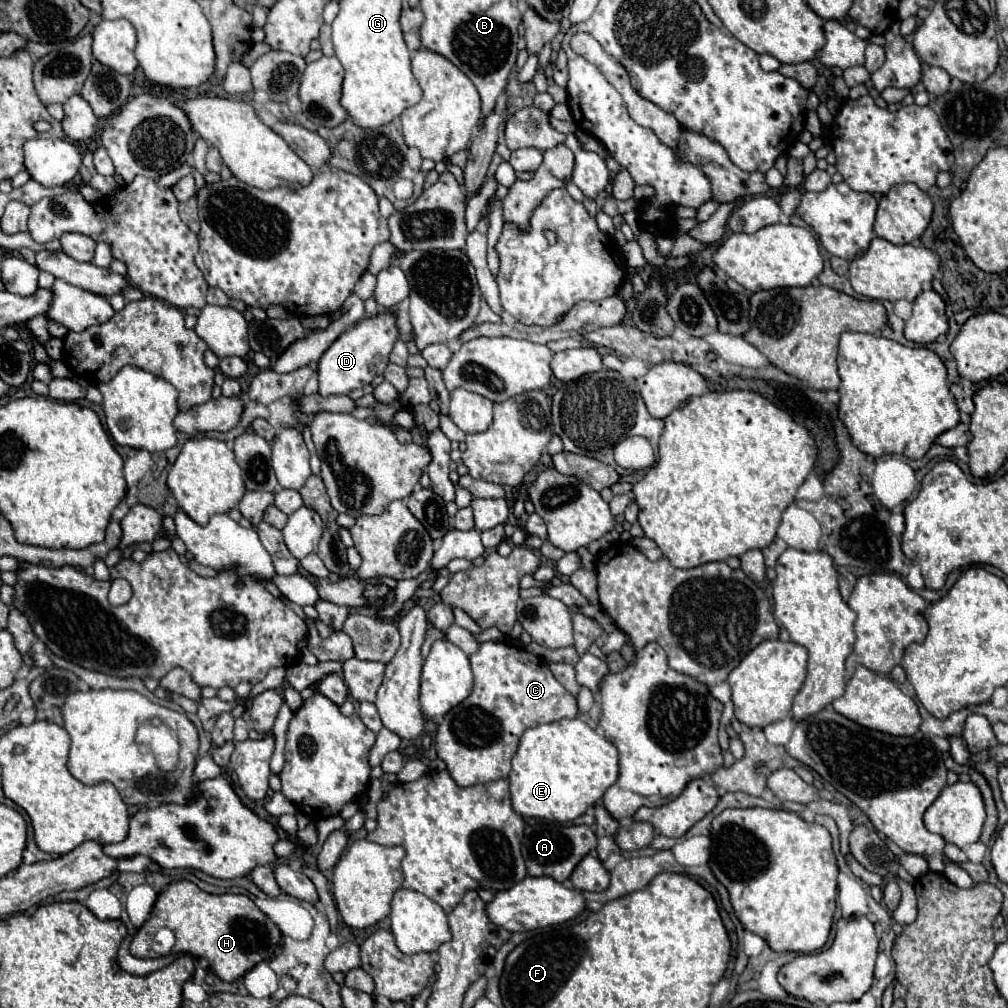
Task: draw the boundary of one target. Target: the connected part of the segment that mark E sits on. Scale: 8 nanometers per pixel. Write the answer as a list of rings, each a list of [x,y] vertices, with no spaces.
[[[579,717],[527,729],[513,757],[509,775],[513,809],[523,817],[573,821],[595,805],[619,777],[619,753]]]

